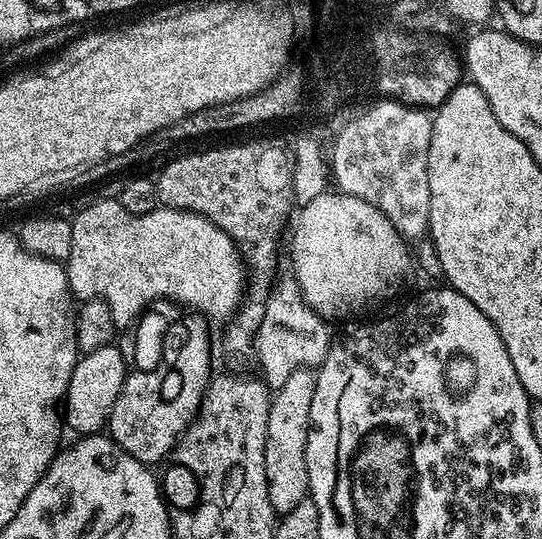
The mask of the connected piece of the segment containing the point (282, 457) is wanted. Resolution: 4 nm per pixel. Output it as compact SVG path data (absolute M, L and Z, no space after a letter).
M300 369L287 379L283 387L272 394L267 419L267 439L265 440L265 466L267 467L267 491L271 495L274 514L290 513L299 503L309 497L307 479L307 435L311 399L315 395L317 382L314 370Z

